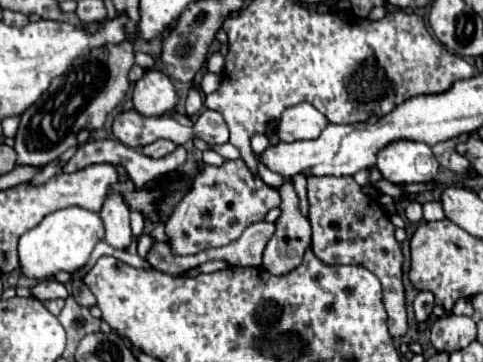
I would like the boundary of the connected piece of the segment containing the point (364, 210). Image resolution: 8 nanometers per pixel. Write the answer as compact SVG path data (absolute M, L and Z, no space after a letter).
M307 176L309 220L313 226L311 250L323 264L359 264L371 270L383 286L383 306L389 316L389 334L403 336L407 332L405 288L401 280L403 254L393 230L395 226L383 214L381 206L361 190L353 176Z

